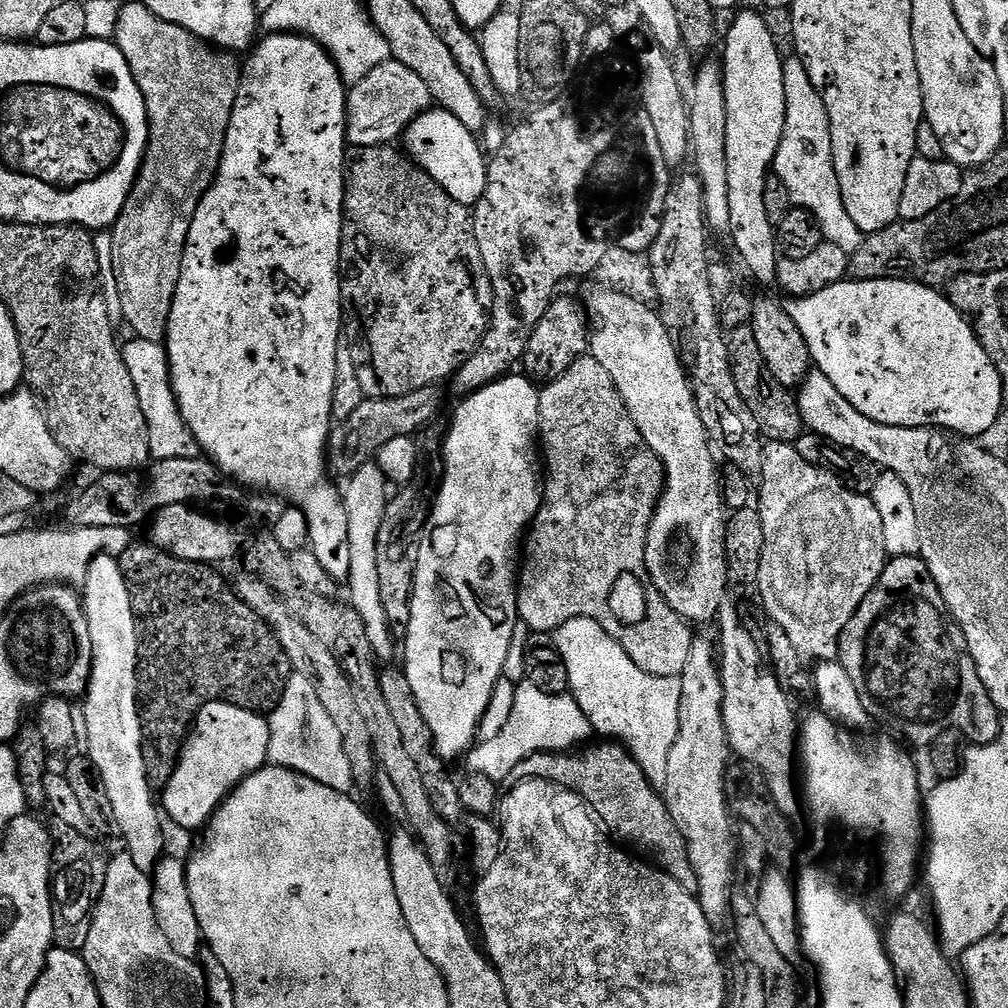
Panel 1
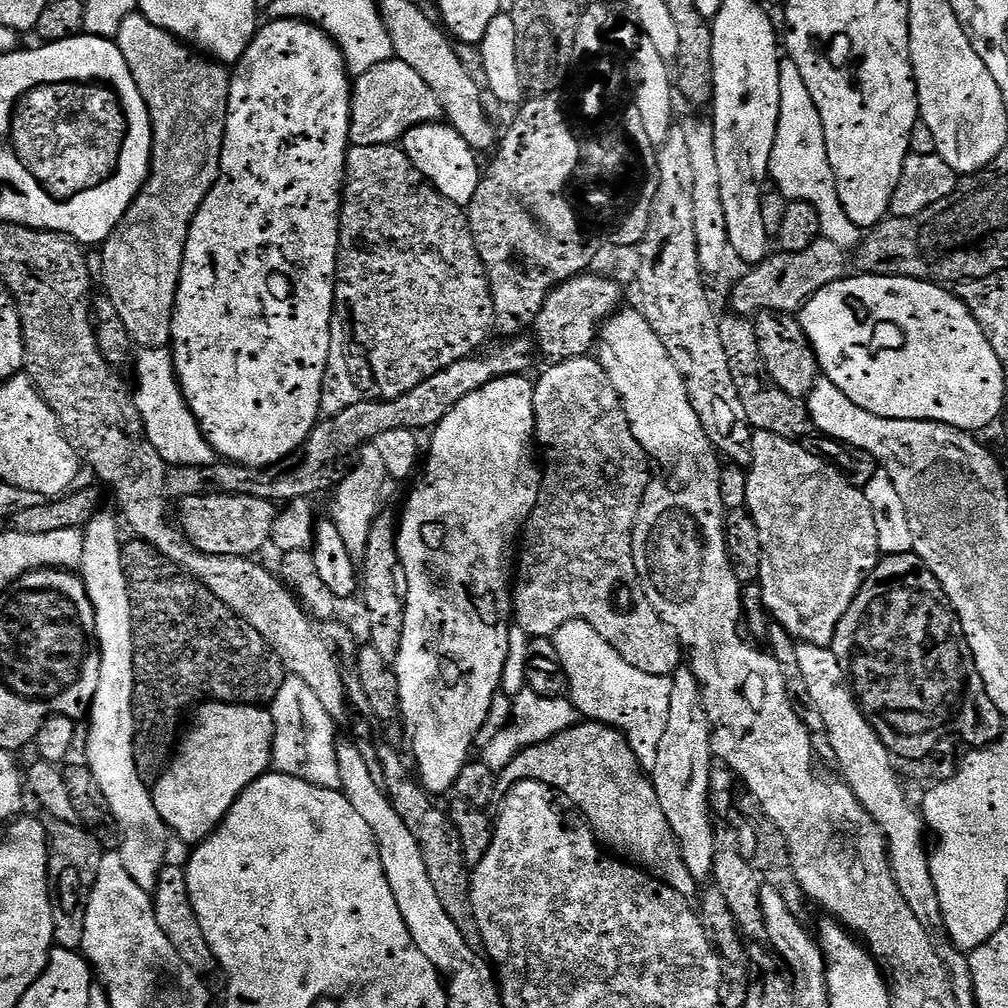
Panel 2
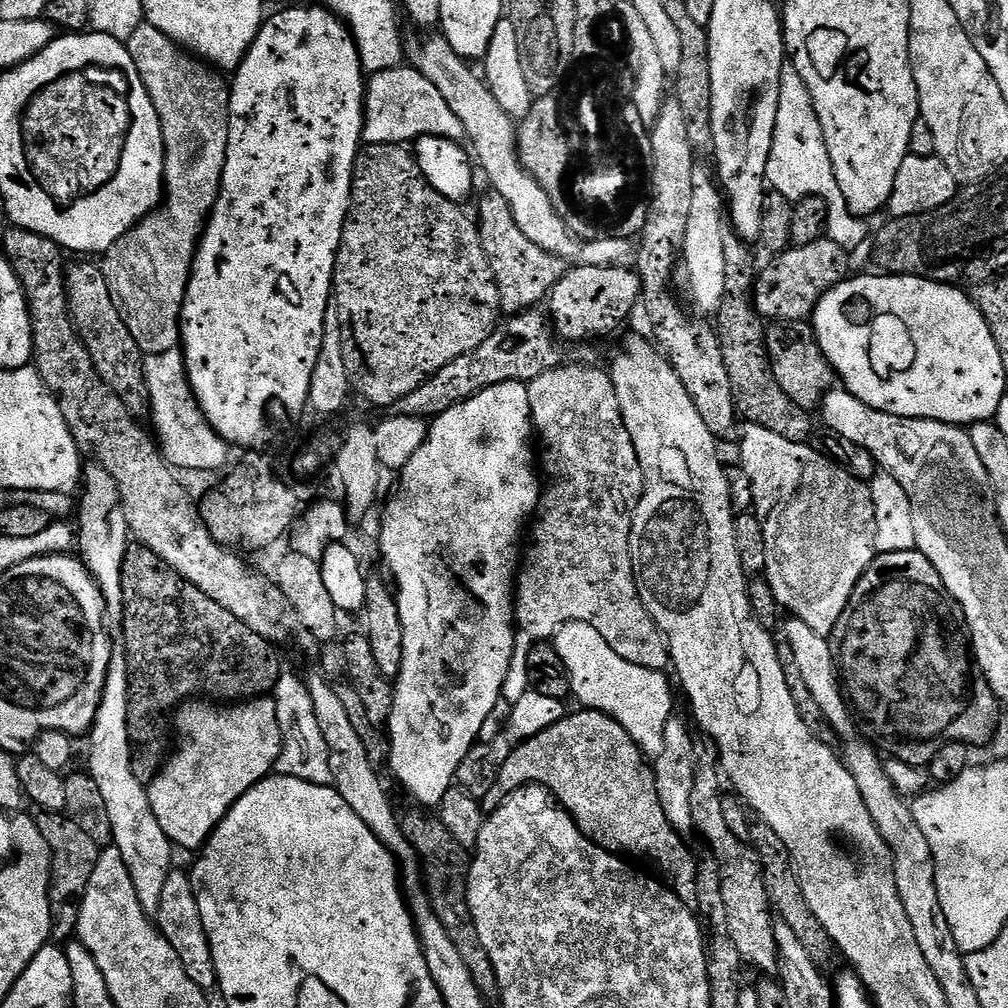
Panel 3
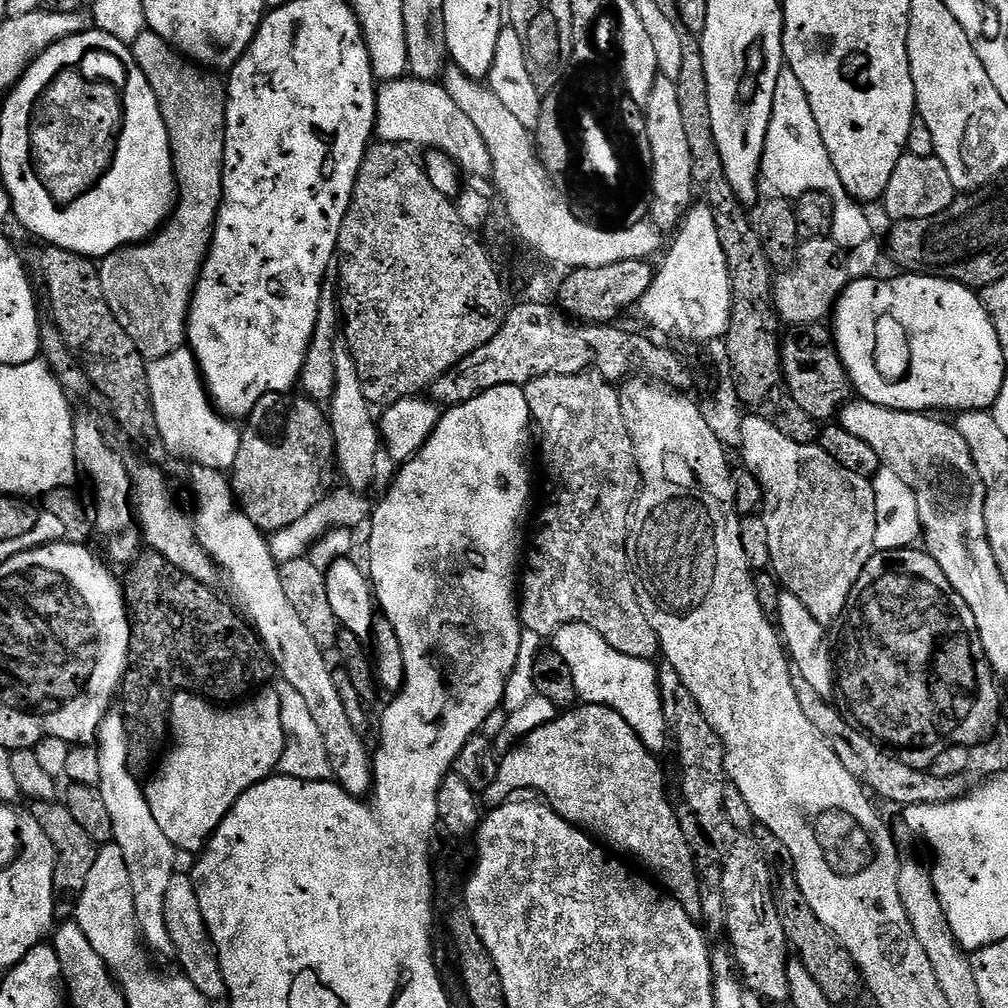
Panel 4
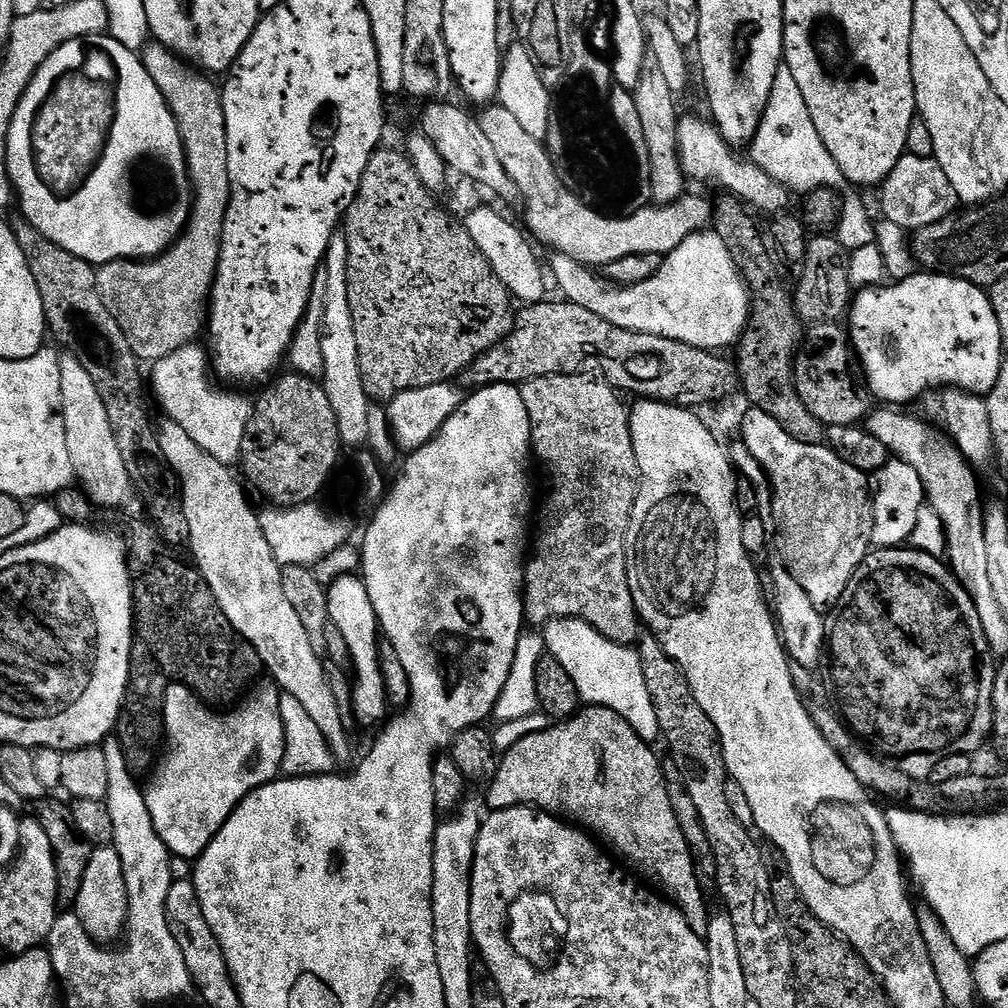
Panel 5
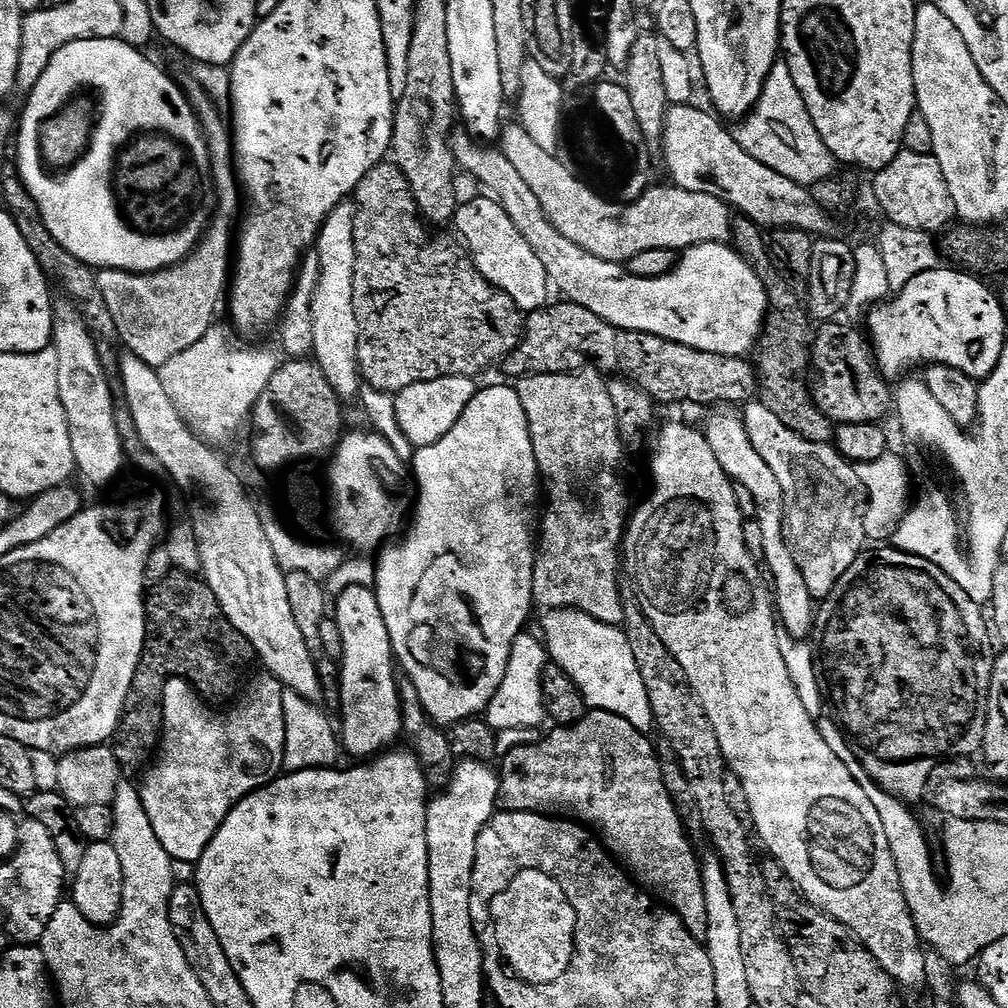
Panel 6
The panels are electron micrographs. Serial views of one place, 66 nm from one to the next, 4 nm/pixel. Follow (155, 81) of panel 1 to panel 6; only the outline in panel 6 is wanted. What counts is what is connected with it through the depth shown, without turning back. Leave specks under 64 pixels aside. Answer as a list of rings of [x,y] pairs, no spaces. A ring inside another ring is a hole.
[[[199,86],[192,88],[188,98],[199,127],[202,129],[202,140],[208,143],[208,164],[212,167],[210,184],[211,187],[212,184],[216,187],[216,208],[214,204],[211,220],[207,223],[200,242],[181,263],[174,265],[174,267],[164,268],[162,271],[134,273],[110,268],[96,272],[96,285],[104,299],[106,310],[114,318],[117,337],[122,341],[122,344],[124,340],[125,346],[128,347],[125,349],[131,355],[142,358],[147,365],[157,370],[174,358],[175,354],[189,349],[214,326],[216,310],[223,292],[225,295],[230,274],[234,218],[237,215],[237,219],[242,212],[242,185],[238,179],[237,169],[234,167],[234,141],[230,135],[229,125],[225,121],[224,124],[220,121],[220,116],[216,113],[217,105],[209,99],[204,89]]]

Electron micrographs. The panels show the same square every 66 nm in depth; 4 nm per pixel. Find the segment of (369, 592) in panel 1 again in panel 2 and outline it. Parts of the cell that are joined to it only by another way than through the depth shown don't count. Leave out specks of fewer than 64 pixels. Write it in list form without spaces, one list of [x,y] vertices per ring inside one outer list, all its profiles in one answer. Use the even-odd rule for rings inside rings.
[[[375,442],[365,444],[355,457],[354,463],[345,472],[343,480],[336,485],[334,497],[336,505],[332,508],[331,521],[338,526],[342,534],[342,542],[346,542],[346,550],[350,550],[353,561],[363,561],[368,549],[370,530],[374,526],[376,517],[381,515],[380,495],[384,492],[384,483],[389,483],[390,477],[386,465],[382,462],[380,451]]]

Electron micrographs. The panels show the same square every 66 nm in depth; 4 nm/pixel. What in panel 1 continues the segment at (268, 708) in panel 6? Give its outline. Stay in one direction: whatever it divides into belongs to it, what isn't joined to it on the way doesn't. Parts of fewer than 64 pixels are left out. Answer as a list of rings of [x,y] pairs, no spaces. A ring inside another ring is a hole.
[[[210,702],[200,710],[189,731],[188,739],[180,750],[180,758],[176,761],[176,769],[172,777],[162,790],[162,812],[172,819],[171,823],[177,828],[189,830],[189,828],[203,829],[216,813],[217,808],[224,803],[227,796],[250,774],[254,774],[269,763],[268,751],[270,750],[270,730],[267,719],[261,713],[251,712],[241,708],[239,704],[224,704]]]

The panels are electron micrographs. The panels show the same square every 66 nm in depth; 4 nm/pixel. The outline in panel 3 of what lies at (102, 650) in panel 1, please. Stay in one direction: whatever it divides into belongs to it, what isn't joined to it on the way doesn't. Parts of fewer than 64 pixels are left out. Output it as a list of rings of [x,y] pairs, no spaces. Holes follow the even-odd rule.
[[[95,462],[85,463],[82,468],[82,493],[84,497],[78,500],[78,517],[80,516],[80,528],[78,524],[78,556],[83,560],[88,571],[100,587],[104,595],[106,612],[109,617],[120,618],[124,615],[124,599],[122,598],[122,562],[130,543],[130,533],[126,522],[126,510],[122,506],[122,494],[118,490],[118,482],[101,464]],[[123,651],[112,653],[112,661],[106,674],[104,697],[96,720],[92,723],[92,753],[88,756],[90,773],[102,790],[103,801],[109,810],[113,823],[114,846],[122,854],[134,882],[134,890],[142,902],[145,912],[154,914],[162,902],[162,890],[166,887],[166,878],[174,871],[172,852],[174,845],[166,838],[154,810],[150,810],[148,790],[134,778],[130,766],[130,742],[128,741],[128,658]]]

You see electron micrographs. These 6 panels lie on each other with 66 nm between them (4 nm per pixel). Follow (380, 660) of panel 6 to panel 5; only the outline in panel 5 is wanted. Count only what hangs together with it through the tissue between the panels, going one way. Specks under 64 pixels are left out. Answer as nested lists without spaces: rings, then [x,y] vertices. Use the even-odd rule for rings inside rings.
[[[356,574],[338,576],[336,580],[327,585],[326,591],[328,619],[337,627],[342,637],[346,638],[346,646],[349,647],[352,659],[351,667],[354,671],[356,670],[352,685],[352,700],[357,721],[361,725],[376,723],[379,725],[389,715],[387,712],[390,712],[390,705],[380,669],[382,633],[378,618],[374,614],[374,602],[370,602],[370,594],[366,590],[364,581]]]

